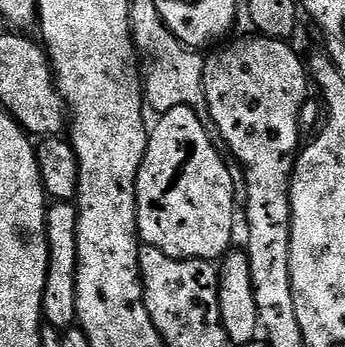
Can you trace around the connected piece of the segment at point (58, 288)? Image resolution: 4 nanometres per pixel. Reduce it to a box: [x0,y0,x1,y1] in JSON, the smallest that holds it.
[42,201,78,331]

